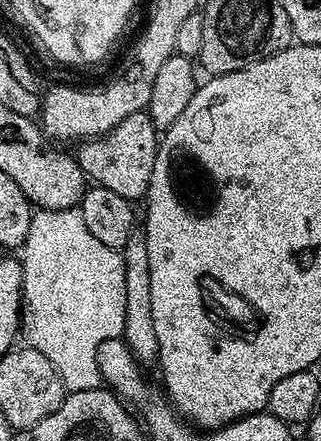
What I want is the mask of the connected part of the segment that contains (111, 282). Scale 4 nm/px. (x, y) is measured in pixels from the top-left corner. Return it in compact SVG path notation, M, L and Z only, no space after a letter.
M79 207L66 210L33 211L30 234L22 249L24 282L22 285L22 336L27 347L50 358L68 392L101 387L102 375L96 359L98 346L107 340L119 340L126 326L126 266L123 251L98 242L90 234Z

